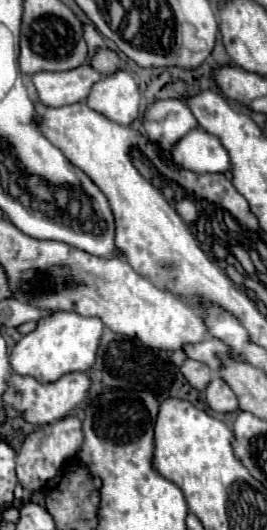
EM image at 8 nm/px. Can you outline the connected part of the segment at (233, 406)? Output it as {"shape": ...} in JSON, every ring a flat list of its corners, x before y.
{"shape":[[215,375,211,379,211,383,207,385,207,405,217,411,217,413,233,413,239,411,239,399,237,395,231,391,231,387,219,377]]}

